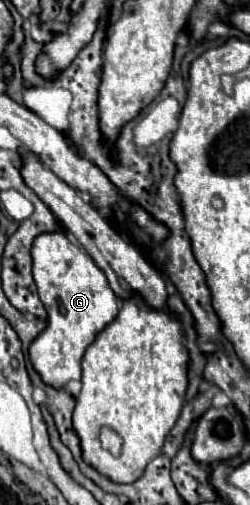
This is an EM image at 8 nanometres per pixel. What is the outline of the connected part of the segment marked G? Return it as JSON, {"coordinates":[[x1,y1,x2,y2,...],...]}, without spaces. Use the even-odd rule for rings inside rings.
{"coordinates":[[40,233,32,245,32,261,38,295,48,311,48,327,30,345,30,359,44,383,66,387,70,379,80,379,80,361,96,333,116,317,118,299,104,271,68,233]]}

